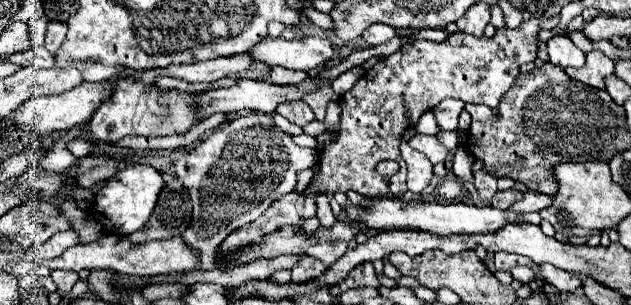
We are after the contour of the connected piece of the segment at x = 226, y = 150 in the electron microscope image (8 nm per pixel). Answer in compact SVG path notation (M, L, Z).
M248 114L224 124L210 134L200 146L176 162L176 174L188 188L194 212L190 228L182 240L190 248L202 252L200 270L208 272L214 266L214 252L220 242L236 228L256 220L274 200L292 192L296 186L296 172L314 166L318 152L314 148L300 148L292 144L290 136L278 130L270 114Z

